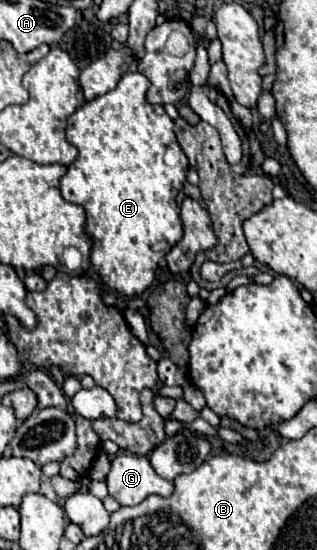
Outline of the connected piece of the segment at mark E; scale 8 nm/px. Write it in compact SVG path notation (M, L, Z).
M124 74L112 92L82 104L68 118L66 138L78 148L78 158L60 180L62 198L86 210L86 230L94 236L90 256L92 270L108 288L120 292L122 298L142 294L154 280L158 258L167 254L182 238L176 196L186 184L188 158L176 142L174 122L164 106L146 102L146 86L150 86L150 80L146 80L144 74Z

